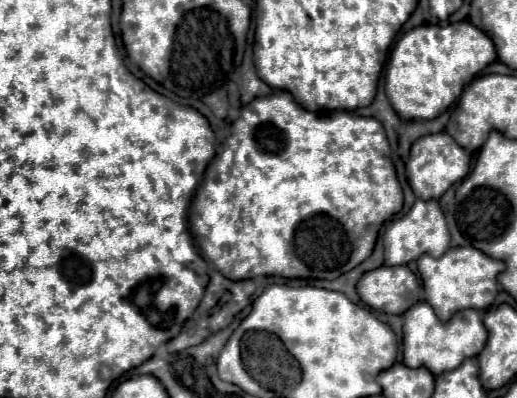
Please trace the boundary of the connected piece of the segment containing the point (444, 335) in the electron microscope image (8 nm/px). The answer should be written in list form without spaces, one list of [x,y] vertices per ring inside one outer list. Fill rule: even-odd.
[[[417,302],[403,314],[403,364],[409,368],[427,368],[433,376],[457,368],[463,360],[475,358],[485,346],[487,332],[481,324],[481,312],[465,310],[457,312],[453,320],[443,324],[427,302]]]

